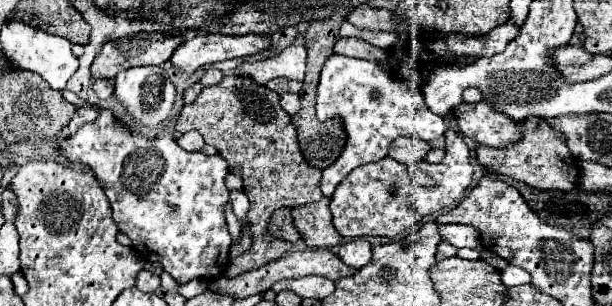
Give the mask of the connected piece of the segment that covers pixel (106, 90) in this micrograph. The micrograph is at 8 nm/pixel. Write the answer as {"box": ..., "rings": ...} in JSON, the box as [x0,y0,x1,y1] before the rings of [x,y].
{"box":[92,79,114,99],"rings":[[[96,79],[94,85],[92,85],[94,93],[100,97],[100,99],[108,99],[112,93],[114,93],[114,81],[108,81],[108,79]]]}

